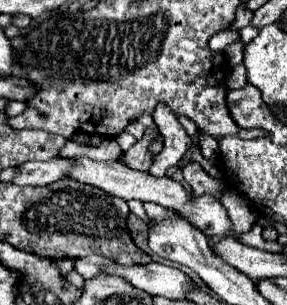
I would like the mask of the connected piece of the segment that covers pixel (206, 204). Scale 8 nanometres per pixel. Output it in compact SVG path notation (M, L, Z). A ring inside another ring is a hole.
M77 156L73 158L73 166L69 168L69 172L65 174L71 180L77 180L81 184L89 184L95 188L101 188L103 192L123 198L123 200L141 200L141 202L155 202L161 204L167 210L173 210L185 218L189 218L197 228L201 228L201 232L205 232L209 238L217 238L225 232L231 230L231 220L227 216L227 210L223 208L221 202L213 200L213 196L199 196L193 198L189 192L185 192L185 188L163 176L163 178L153 178L147 172L139 172L139 170L131 170L127 166L123 166L119 160L115 162L95 162L87 156Z

